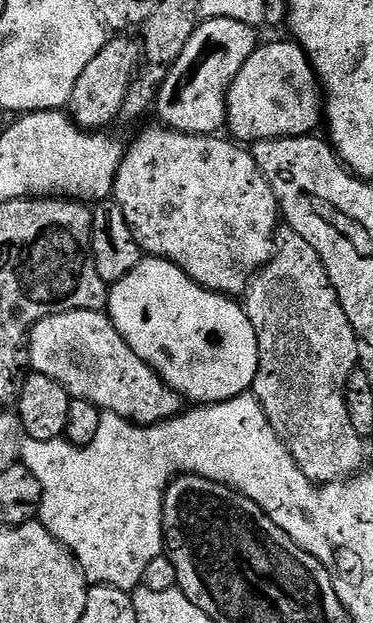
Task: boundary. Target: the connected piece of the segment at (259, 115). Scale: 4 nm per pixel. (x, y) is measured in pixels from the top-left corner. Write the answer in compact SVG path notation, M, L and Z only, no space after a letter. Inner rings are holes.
M286 40L258 46L230 84L224 115L234 141L252 146L261 140L286 140L318 131L317 123L323 120L323 89L305 51Z

